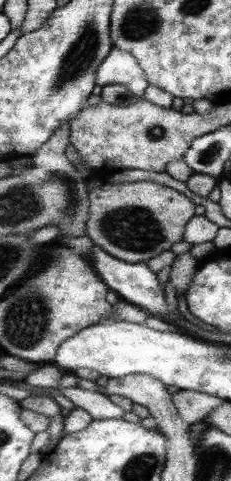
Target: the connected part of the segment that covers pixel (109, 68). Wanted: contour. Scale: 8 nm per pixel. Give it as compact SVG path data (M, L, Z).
M116 47L98 73L98 85L105 87L112 84L128 86L137 95L137 100L141 101L151 83L133 54Z

